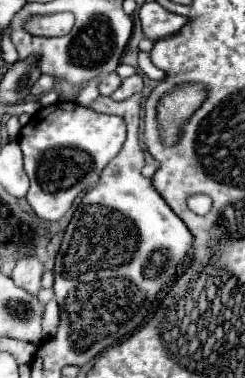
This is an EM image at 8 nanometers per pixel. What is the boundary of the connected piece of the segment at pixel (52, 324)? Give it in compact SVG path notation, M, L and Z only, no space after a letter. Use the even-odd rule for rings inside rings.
M51 300L43 316L43 336L53 338L57 334L57 328L59 328L59 306L55 300Z

